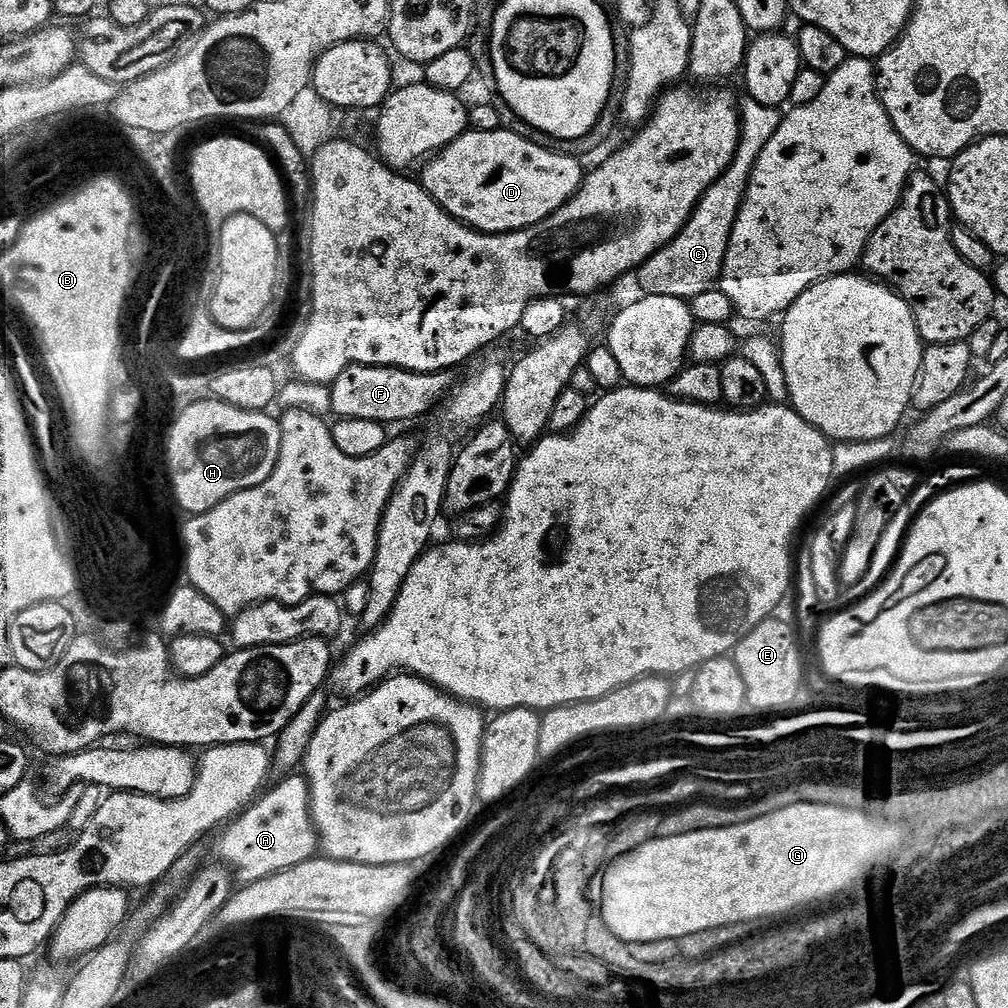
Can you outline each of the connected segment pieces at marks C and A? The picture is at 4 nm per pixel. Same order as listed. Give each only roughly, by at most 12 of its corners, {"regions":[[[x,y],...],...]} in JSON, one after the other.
{"regions":[[[739,105],[740,145],[640,292],[691,301],[719,281],[748,179],[782,119]],[[292,774],[224,831],[243,885],[319,851],[307,777]]]}

